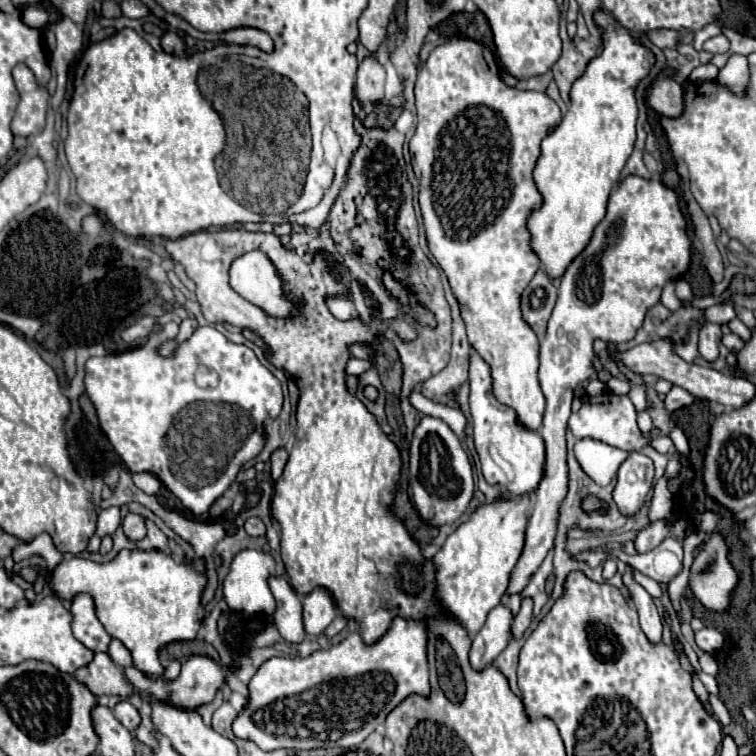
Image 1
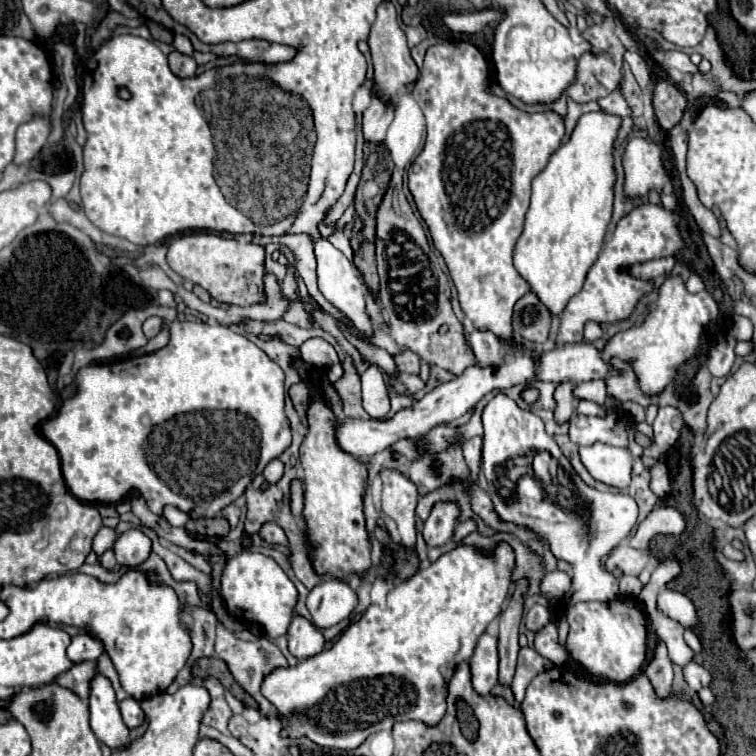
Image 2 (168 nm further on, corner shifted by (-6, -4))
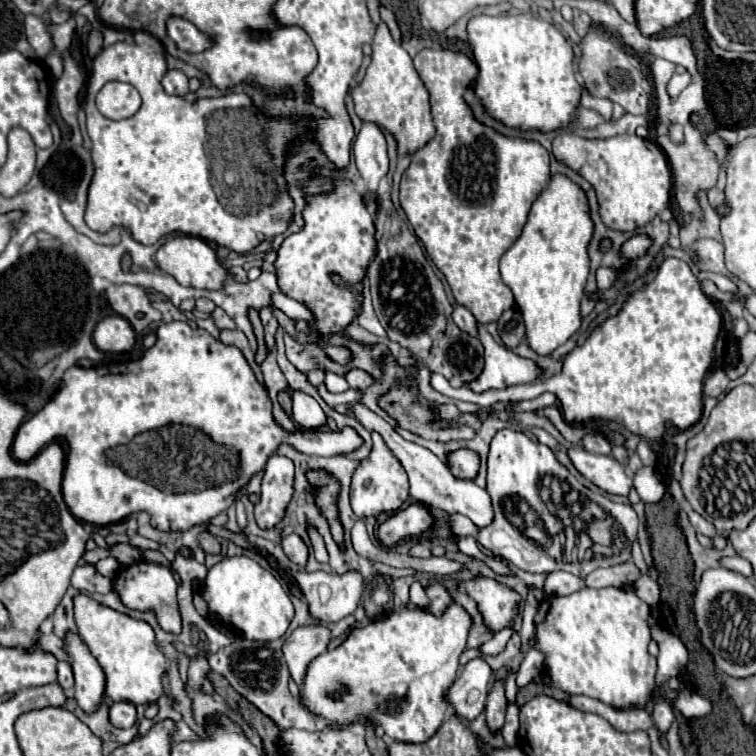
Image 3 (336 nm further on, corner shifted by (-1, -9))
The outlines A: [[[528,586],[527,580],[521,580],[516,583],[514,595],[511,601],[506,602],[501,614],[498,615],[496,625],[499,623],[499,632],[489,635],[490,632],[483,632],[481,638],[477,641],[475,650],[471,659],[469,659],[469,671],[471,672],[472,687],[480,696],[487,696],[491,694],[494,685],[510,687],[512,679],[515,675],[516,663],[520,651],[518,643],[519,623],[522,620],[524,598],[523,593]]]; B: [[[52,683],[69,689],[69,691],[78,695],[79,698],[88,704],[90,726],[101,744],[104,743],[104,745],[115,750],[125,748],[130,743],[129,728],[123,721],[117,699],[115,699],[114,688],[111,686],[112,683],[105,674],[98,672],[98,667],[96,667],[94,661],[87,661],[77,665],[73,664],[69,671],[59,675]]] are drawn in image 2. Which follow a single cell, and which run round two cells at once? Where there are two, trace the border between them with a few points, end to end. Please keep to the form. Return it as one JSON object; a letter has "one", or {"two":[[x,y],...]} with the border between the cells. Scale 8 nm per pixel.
{"A":{"two":[[496,633],[498,658],[498,683]]},"B":{"two":[[97,671],[90,678],[87,702]]}}

